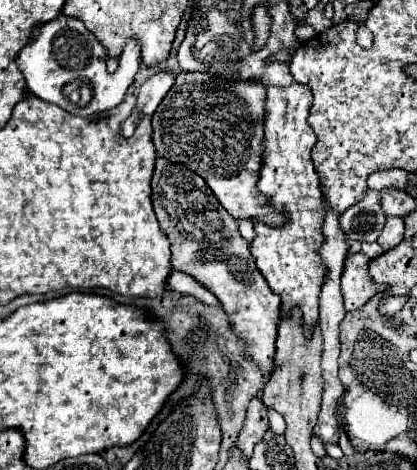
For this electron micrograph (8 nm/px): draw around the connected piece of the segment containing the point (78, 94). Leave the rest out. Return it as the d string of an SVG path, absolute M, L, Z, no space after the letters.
M56 16L54 20L40 24L32 30L28 44L20 50L16 58L22 70L28 90L38 98L52 102L66 112L78 116L92 116L118 106L132 84L132 38L126 42L122 56L118 58L118 68L114 74L106 70L102 46L96 44L92 32L78 18Z

